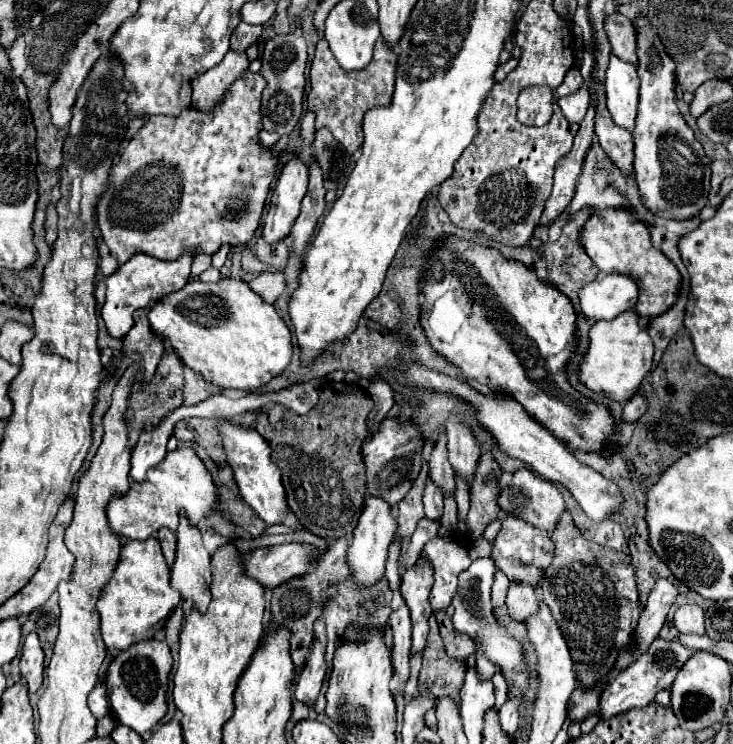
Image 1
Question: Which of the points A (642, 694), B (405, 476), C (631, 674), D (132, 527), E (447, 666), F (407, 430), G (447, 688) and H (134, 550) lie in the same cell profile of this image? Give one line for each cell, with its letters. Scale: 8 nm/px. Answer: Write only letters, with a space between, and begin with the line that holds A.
A C
B F
D
E G
H

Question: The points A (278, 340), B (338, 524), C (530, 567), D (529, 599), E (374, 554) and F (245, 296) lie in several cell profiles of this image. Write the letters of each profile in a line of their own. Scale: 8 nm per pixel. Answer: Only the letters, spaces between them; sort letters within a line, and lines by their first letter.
A F
B
C
D
E

